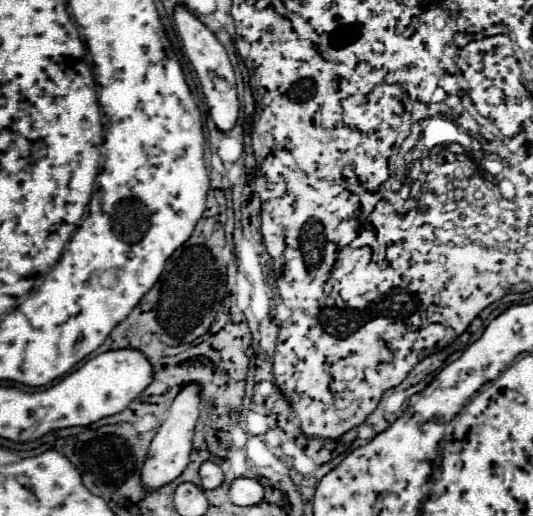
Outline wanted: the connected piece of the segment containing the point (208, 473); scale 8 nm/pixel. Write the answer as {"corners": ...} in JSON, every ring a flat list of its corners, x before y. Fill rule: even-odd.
{"corners":[[204,462,198,470,200,474,200,480,202,480,202,488,218,488,224,480,224,474,220,470,220,466,216,466,214,462]]}

